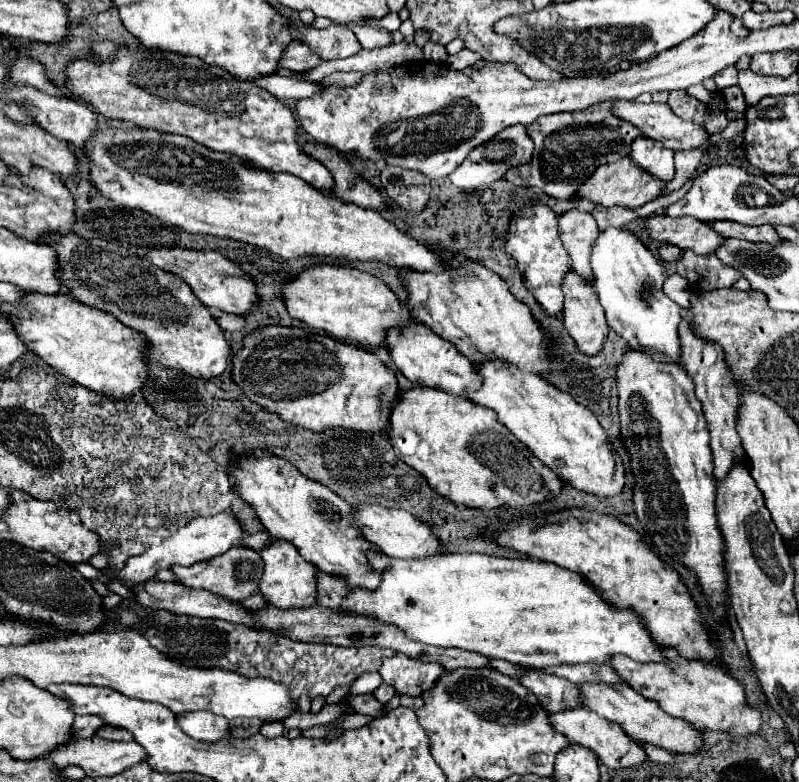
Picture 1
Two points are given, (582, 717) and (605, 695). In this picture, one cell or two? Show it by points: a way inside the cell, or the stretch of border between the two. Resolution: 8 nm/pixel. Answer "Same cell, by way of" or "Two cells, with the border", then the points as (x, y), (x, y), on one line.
Two cells, with the border (583, 705), (602, 716), (602, 718), (618, 724), (632, 740), (638, 742)

